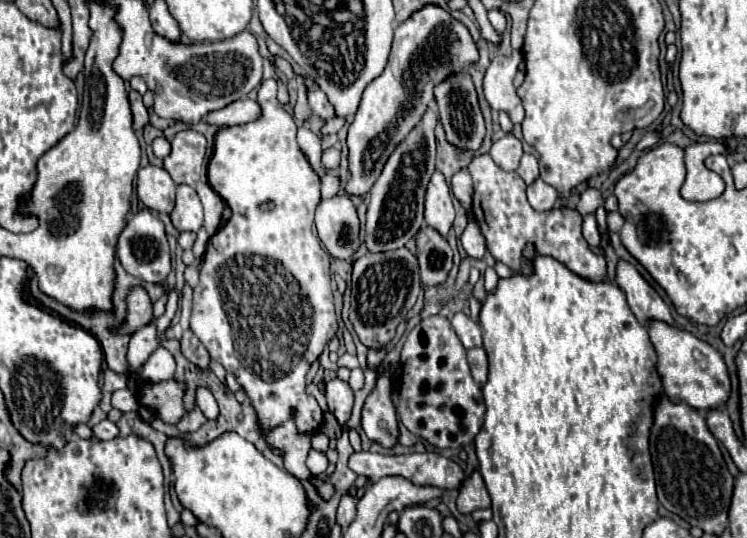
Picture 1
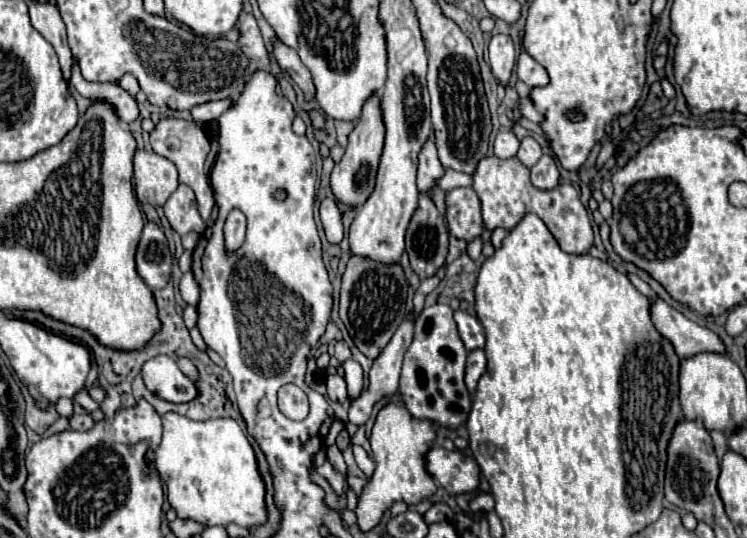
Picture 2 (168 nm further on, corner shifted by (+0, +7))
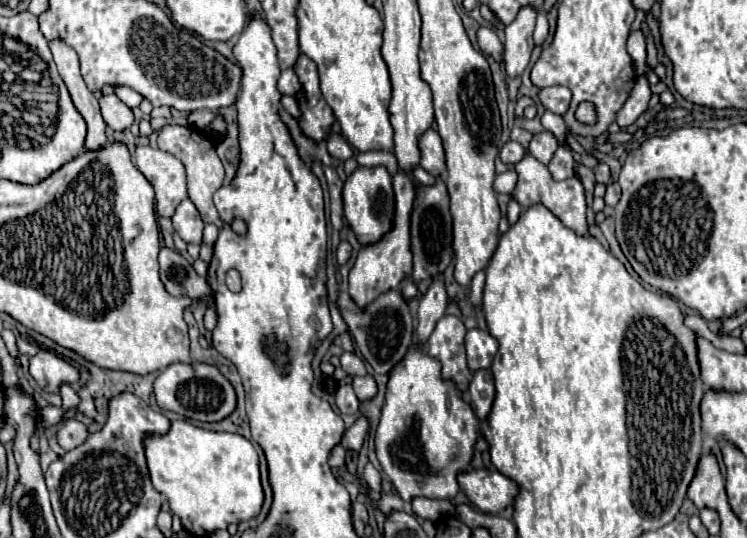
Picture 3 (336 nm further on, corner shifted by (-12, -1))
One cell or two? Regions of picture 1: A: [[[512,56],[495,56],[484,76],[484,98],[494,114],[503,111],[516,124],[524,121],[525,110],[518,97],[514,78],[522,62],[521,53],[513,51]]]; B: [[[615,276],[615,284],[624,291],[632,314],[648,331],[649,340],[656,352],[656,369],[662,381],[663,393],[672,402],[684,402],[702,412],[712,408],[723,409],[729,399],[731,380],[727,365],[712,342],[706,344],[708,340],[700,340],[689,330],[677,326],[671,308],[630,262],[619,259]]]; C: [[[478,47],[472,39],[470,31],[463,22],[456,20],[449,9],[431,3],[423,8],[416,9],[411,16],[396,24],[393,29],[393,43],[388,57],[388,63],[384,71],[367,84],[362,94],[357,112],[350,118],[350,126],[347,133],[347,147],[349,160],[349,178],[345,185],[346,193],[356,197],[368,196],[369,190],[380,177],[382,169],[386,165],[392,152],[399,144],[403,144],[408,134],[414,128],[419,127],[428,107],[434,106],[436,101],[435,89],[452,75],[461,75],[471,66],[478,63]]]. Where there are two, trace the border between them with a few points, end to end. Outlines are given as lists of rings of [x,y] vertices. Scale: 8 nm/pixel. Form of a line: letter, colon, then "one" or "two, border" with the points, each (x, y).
A: one
B: two, border (674, 323), (659, 319), (649, 319), (645, 325)
C: one

